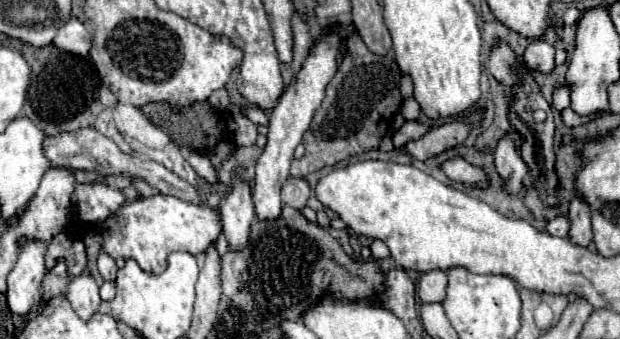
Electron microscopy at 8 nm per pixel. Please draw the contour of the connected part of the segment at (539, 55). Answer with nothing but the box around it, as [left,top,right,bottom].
[524,40,554,74]

